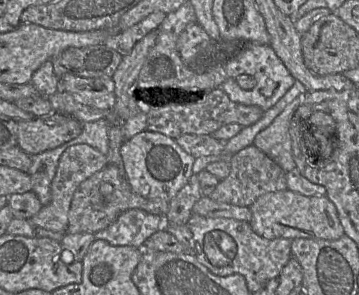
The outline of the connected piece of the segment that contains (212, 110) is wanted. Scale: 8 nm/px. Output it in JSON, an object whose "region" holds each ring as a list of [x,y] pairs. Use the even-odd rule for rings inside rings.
{"region":[[[216,88],[199,101],[188,102],[182,99],[170,99],[165,96],[156,96],[155,100],[144,101],[157,105],[147,107],[146,130],[162,133],[172,139],[185,134],[212,135],[215,131],[227,124],[239,124],[242,128],[251,126],[259,121],[264,112],[257,106],[245,106],[231,101],[228,95],[221,89]],[[159,98],[162,102],[157,102]]]}

